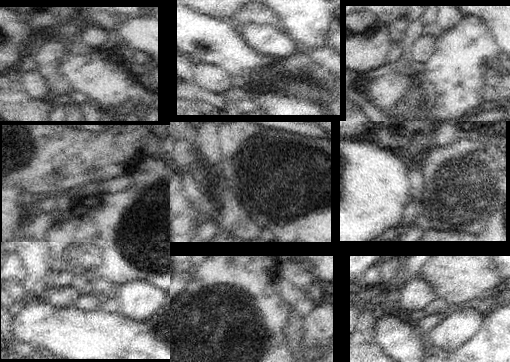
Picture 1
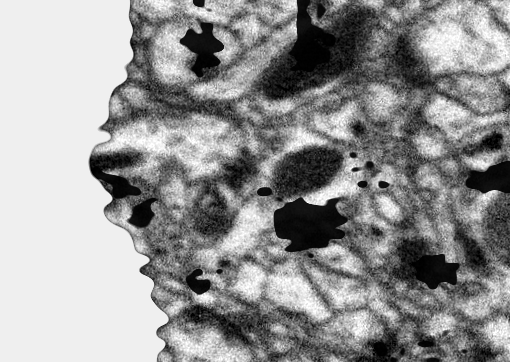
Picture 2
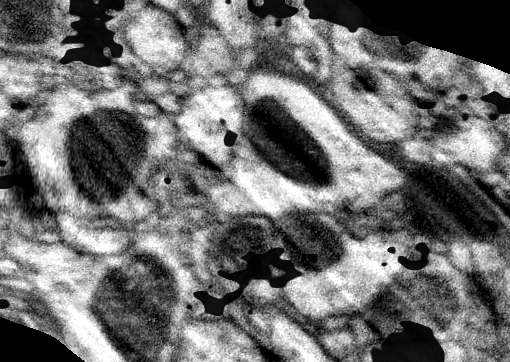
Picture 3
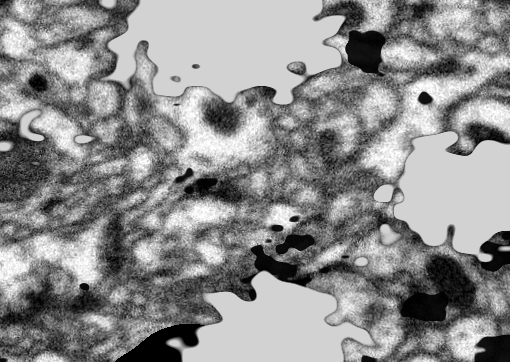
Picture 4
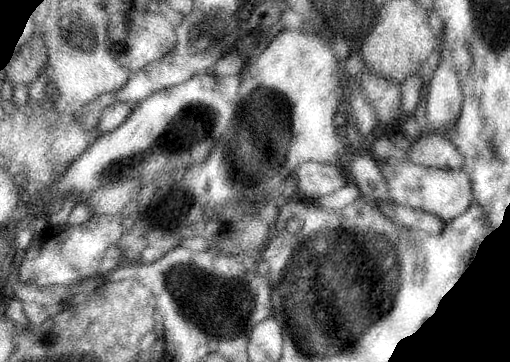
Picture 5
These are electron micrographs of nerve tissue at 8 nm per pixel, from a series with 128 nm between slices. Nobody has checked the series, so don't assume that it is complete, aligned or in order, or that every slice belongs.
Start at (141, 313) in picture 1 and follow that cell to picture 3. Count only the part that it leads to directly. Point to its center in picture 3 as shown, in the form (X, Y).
(99, 243)

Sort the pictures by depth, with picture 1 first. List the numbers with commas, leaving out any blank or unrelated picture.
1, 5, 3, 2, 4

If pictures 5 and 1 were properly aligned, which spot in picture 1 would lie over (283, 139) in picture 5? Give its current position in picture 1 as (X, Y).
(312, 213)

